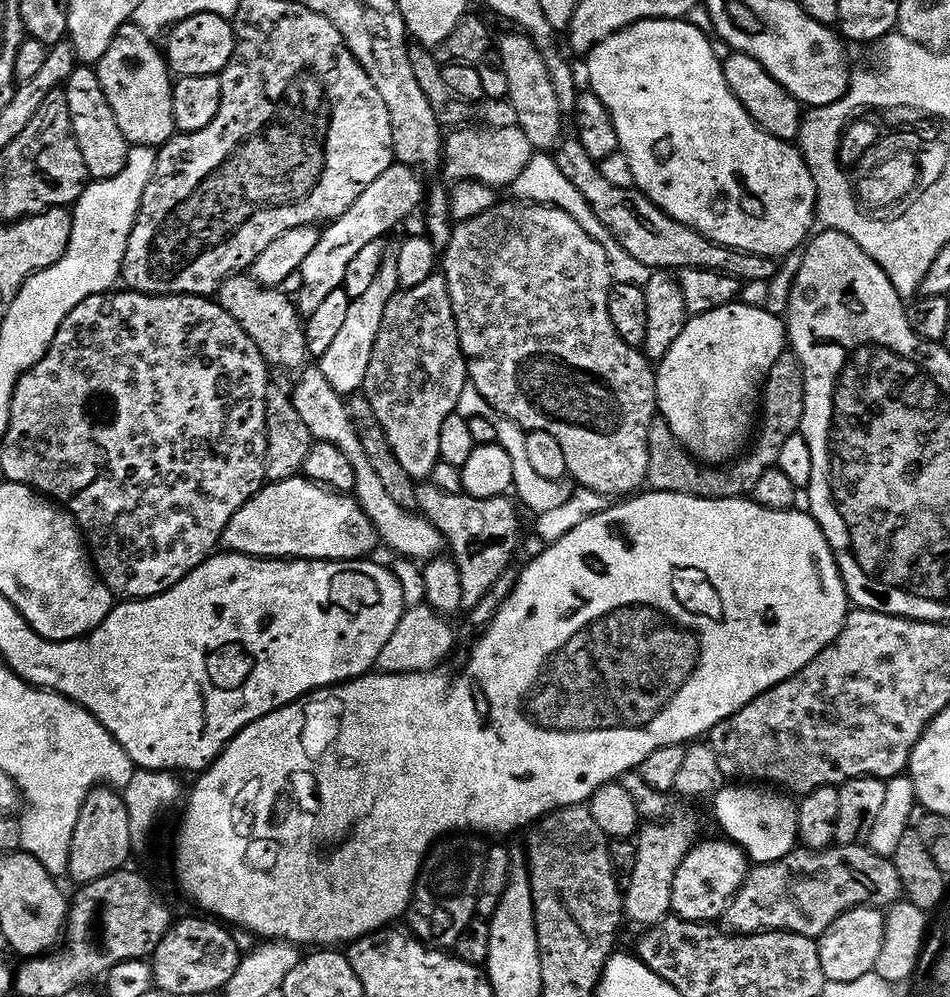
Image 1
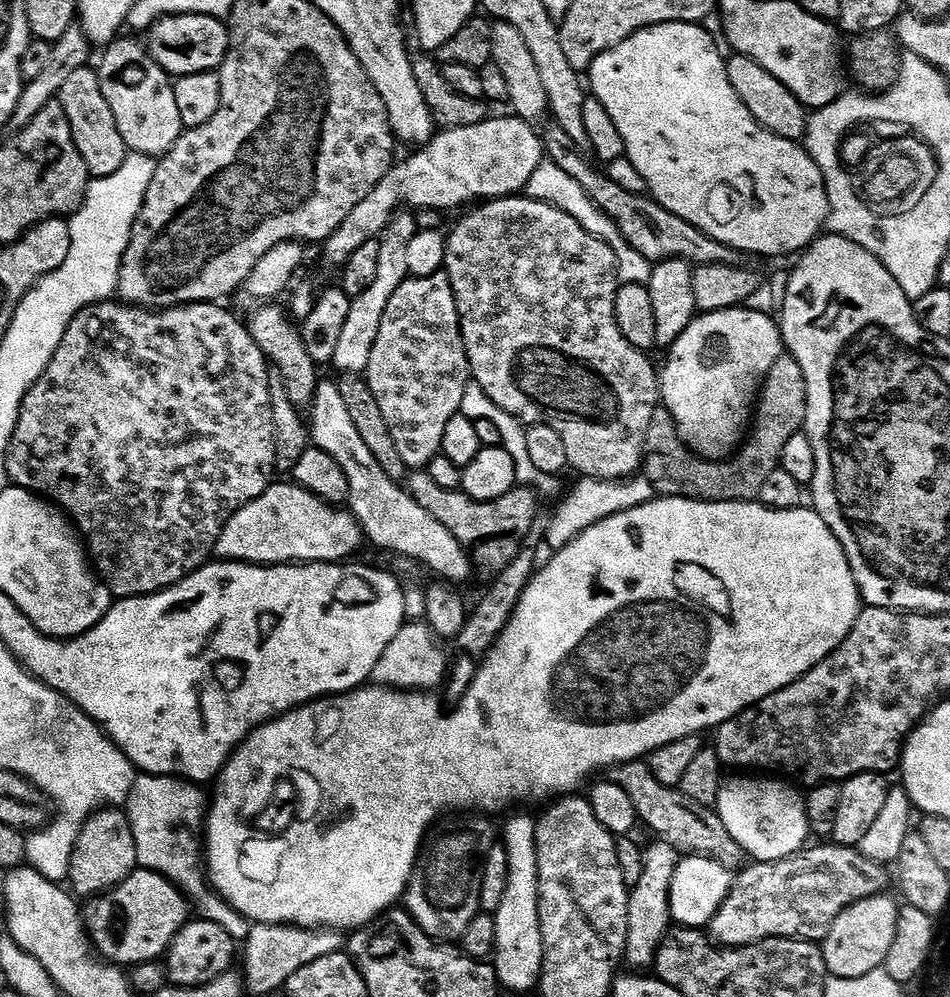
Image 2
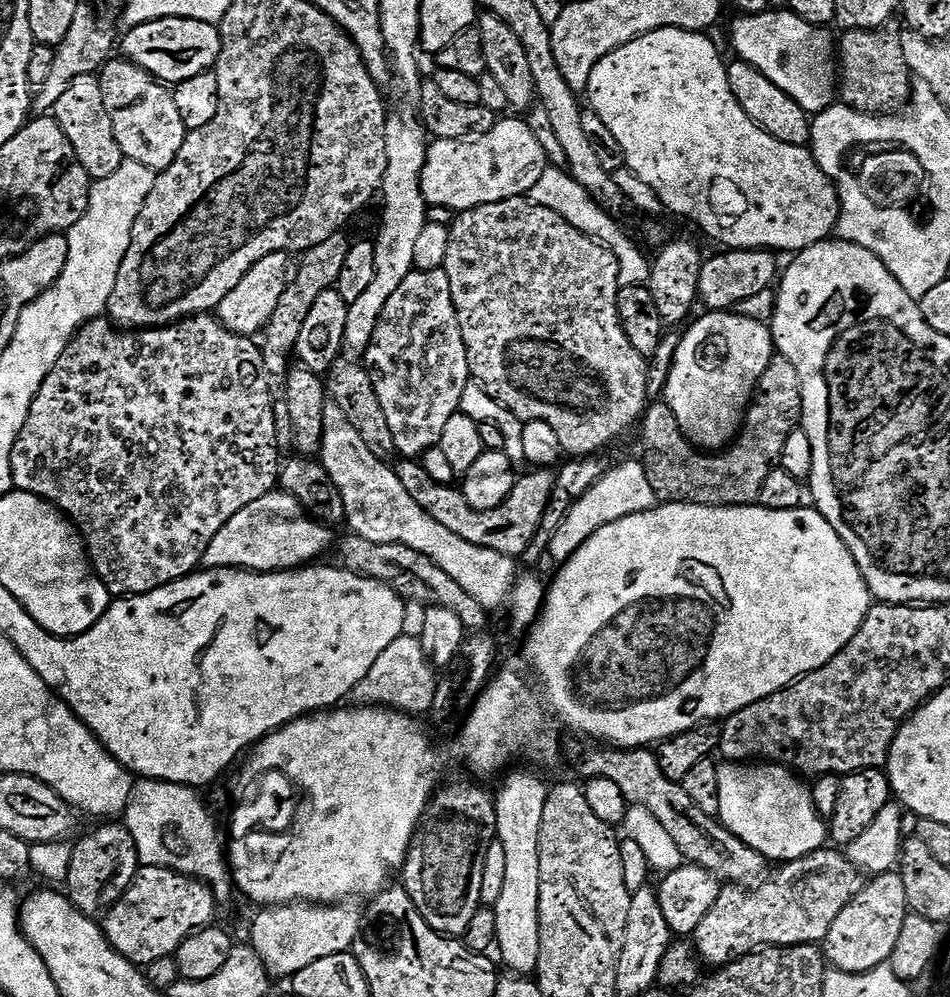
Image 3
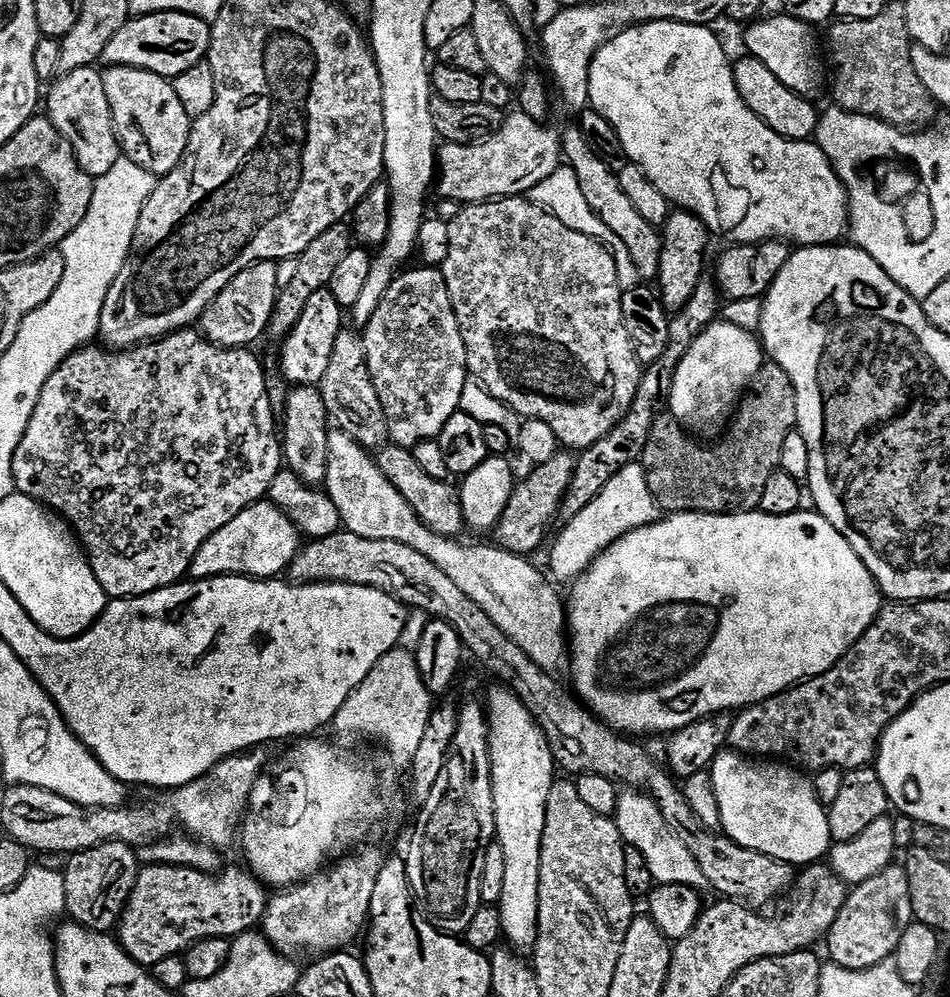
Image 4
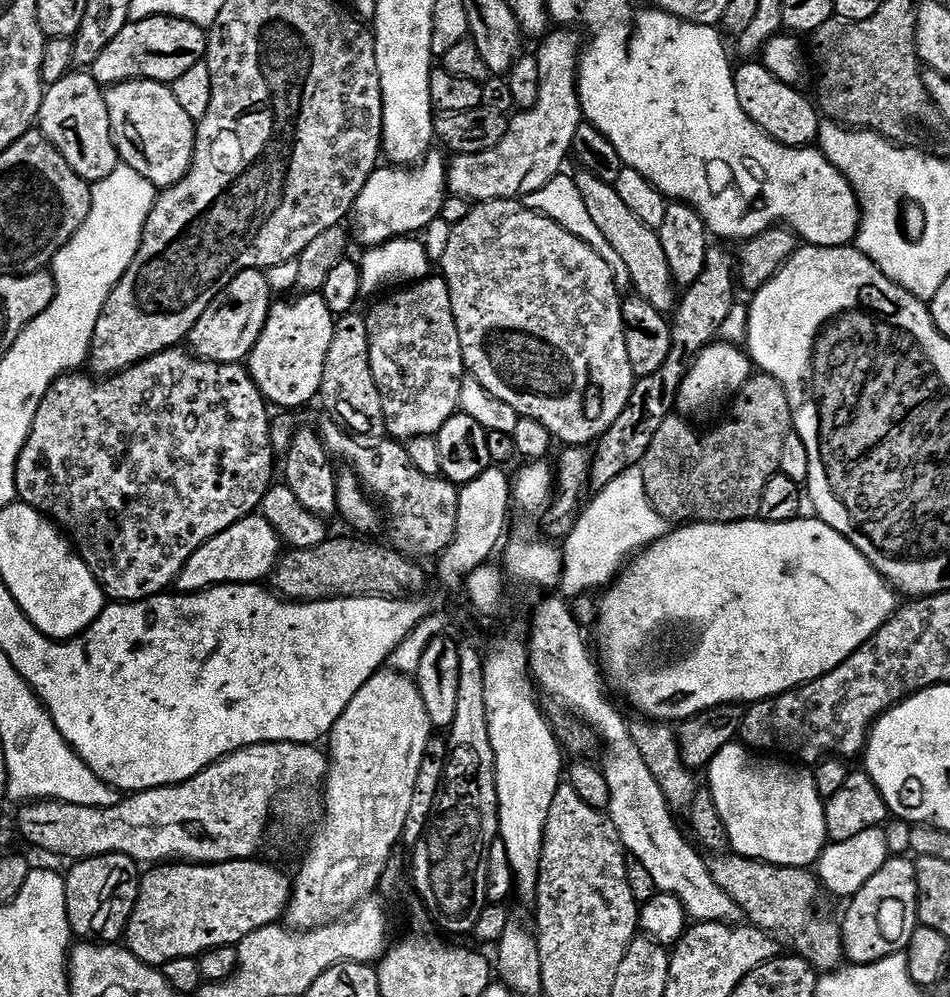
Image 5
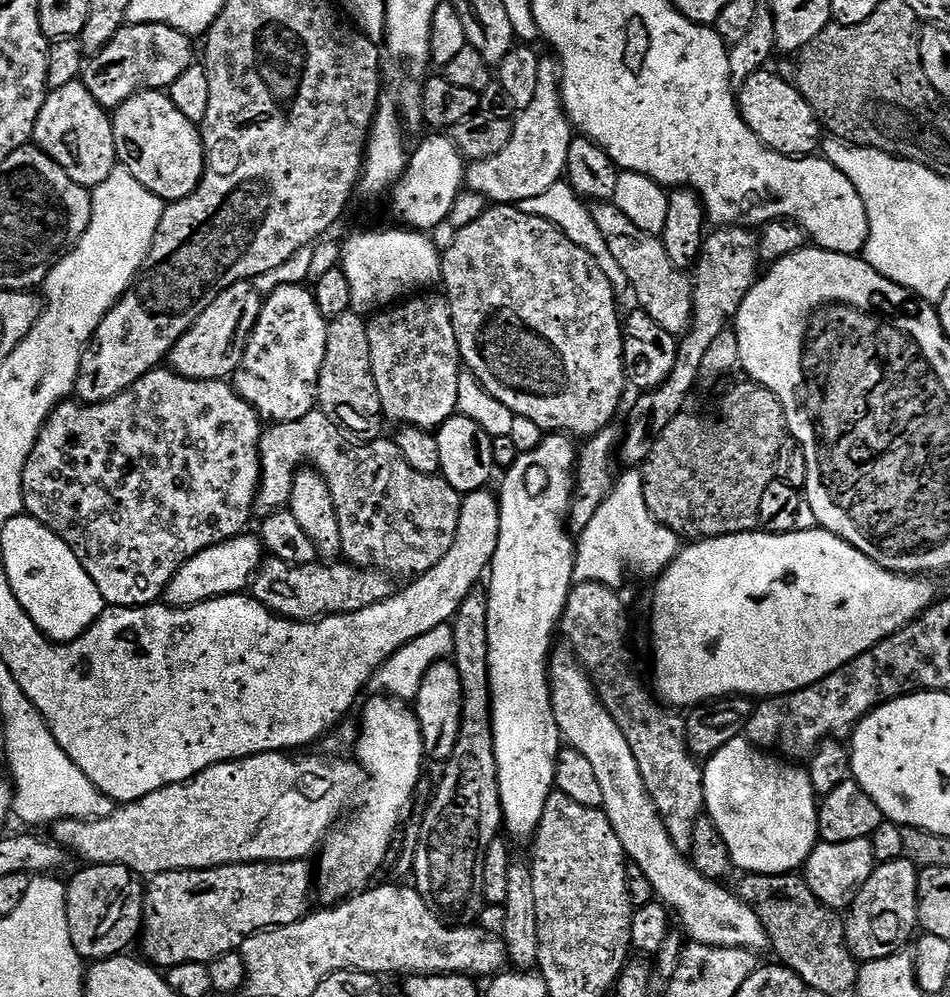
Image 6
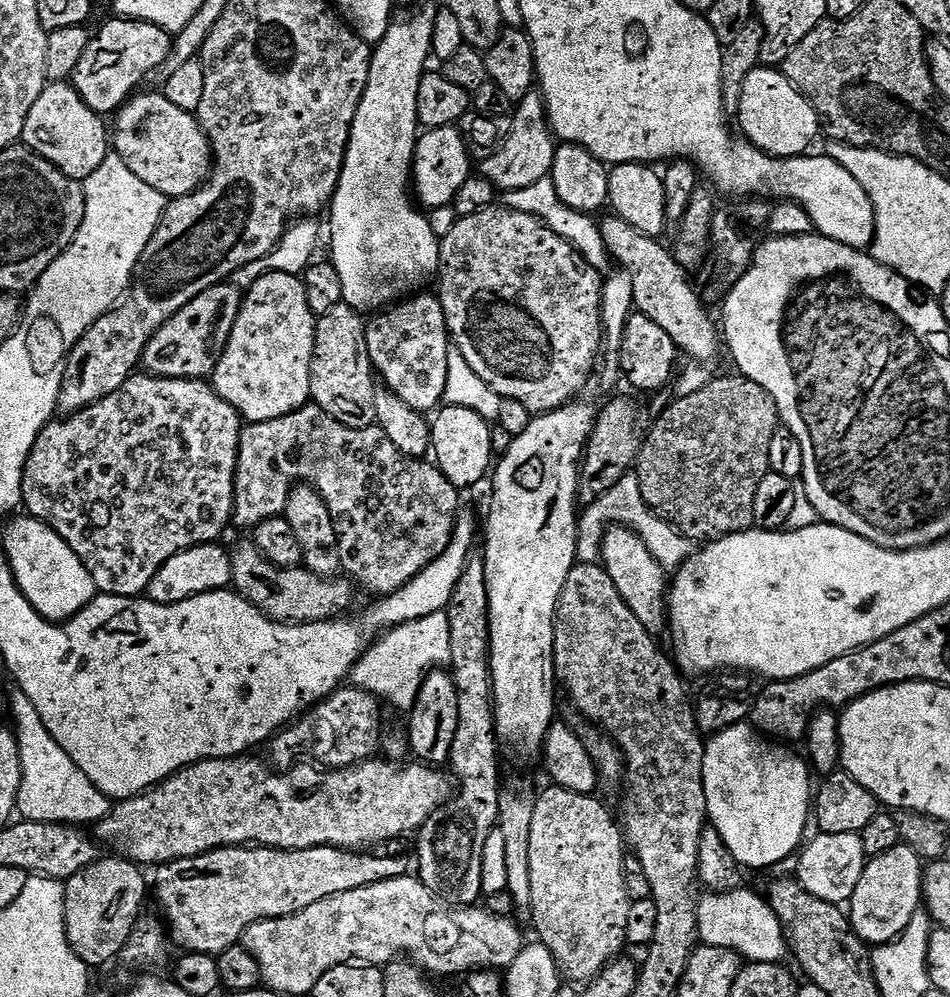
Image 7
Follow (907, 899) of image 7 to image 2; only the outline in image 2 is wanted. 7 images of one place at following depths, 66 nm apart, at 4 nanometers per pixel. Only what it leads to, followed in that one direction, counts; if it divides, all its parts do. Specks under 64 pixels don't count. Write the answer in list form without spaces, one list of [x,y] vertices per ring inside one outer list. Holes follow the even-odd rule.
[[[891,895],[871,896],[862,902],[854,902],[830,926],[826,938],[822,942],[824,961],[832,978],[862,978],[862,974],[870,974],[884,967],[886,954],[890,954],[890,946],[894,942],[894,930],[898,930],[898,914],[901,905],[891,900]]]

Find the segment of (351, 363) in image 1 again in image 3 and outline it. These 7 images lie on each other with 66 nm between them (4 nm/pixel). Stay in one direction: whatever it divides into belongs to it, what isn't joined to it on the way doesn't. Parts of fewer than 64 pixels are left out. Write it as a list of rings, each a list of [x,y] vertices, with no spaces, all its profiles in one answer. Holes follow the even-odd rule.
[[[415,107],[404,108],[401,112],[393,111],[389,115],[386,126],[388,165],[382,185],[384,213],[380,216],[380,229],[377,230],[376,236],[374,235],[374,282],[370,282],[358,302],[348,305],[346,314],[344,348],[352,351],[353,357],[360,358],[365,355],[386,300],[393,296],[394,290],[397,290],[415,269],[414,242],[428,223],[429,205],[424,203],[420,175],[424,173],[429,143],[428,130]]]

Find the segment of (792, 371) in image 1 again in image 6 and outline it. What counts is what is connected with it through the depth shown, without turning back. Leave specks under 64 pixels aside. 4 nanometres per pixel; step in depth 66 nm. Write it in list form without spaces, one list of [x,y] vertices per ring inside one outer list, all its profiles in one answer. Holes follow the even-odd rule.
[[[747,383],[730,389],[713,412],[683,410],[677,413],[655,437],[653,448],[642,465],[644,497],[646,506],[650,506],[650,514],[678,534],[743,532],[751,525],[748,524],[751,520],[753,523],[760,519],[762,494],[766,494],[766,486],[778,476],[788,423],[782,402],[774,393],[761,384]]]

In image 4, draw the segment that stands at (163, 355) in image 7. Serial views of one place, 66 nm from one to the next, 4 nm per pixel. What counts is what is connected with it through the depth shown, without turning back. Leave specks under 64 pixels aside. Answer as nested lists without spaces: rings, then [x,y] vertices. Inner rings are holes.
[[[272,262],[251,264],[238,278],[234,278],[215,298],[210,306],[200,315],[199,331],[205,340],[217,348],[247,349],[259,336],[263,337],[268,330],[276,298],[282,287],[282,280],[276,277],[277,265]]]

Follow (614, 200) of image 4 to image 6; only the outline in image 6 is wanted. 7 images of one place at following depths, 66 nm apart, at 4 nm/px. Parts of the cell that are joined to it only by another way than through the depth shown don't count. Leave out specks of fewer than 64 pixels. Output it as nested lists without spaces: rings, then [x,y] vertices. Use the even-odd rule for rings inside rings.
[[[614,202],[593,203],[590,211],[594,226],[598,226],[602,238],[606,238],[606,246],[610,246],[610,254],[614,254],[618,266],[626,270],[631,295],[636,295],[640,303],[637,304],[639,311],[650,314],[650,318],[654,318],[667,332],[685,333],[692,321],[693,281],[676,268],[674,262],[670,262],[663,239],[647,228],[636,226]]]

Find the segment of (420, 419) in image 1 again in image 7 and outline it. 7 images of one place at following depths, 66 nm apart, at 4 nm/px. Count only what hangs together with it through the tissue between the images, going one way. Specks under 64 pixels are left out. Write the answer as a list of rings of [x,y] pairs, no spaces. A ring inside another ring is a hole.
[[[428,294],[415,295],[371,317],[367,321],[367,350],[373,369],[386,382],[385,387],[410,408],[428,414],[444,399],[450,374],[452,339],[439,297],[424,295]]]

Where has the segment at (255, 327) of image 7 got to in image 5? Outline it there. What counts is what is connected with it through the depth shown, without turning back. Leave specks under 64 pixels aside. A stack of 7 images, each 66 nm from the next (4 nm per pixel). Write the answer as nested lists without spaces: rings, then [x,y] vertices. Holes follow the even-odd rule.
[[[320,292],[297,296],[297,300],[273,303],[266,326],[246,361],[248,373],[265,401],[280,408],[300,408],[319,397],[326,354],[330,354],[336,329],[337,317],[333,316],[330,306],[326,306]]]

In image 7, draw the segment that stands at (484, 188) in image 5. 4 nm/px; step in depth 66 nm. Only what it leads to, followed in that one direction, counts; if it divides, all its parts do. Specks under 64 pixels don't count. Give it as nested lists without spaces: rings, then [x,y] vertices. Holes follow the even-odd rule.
[[[530,94],[524,100],[519,101],[518,107],[514,112],[514,121],[516,120],[516,133],[508,140],[505,148],[497,150],[493,156],[488,156],[484,160],[484,165],[479,165],[478,172],[485,180],[489,180],[493,186],[501,193],[511,194],[518,190],[526,190],[526,186],[534,186],[539,180],[547,180],[552,175],[552,167],[556,158],[557,141],[554,139],[554,133],[548,123],[546,109],[543,99],[539,95]]]

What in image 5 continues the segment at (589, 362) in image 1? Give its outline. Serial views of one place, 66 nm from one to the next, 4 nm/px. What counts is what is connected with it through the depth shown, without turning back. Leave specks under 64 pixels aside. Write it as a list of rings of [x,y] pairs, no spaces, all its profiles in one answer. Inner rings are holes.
[[[519,199],[485,200],[477,203],[466,214],[466,218],[451,227],[452,233],[442,261],[442,277],[449,286],[450,302],[453,304],[453,314],[461,338],[462,358],[471,379],[477,380],[492,395],[492,399],[506,402],[506,406],[514,406],[521,417],[542,422],[542,426],[546,426],[553,438],[559,443],[561,440],[561,445],[588,446],[598,441],[626,409],[634,385],[630,354],[626,354],[626,334],[620,309],[622,293],[616,288],[610,266],[589,244],[558,226],[558,222],[550,217],[541,212],[533,212]]]

